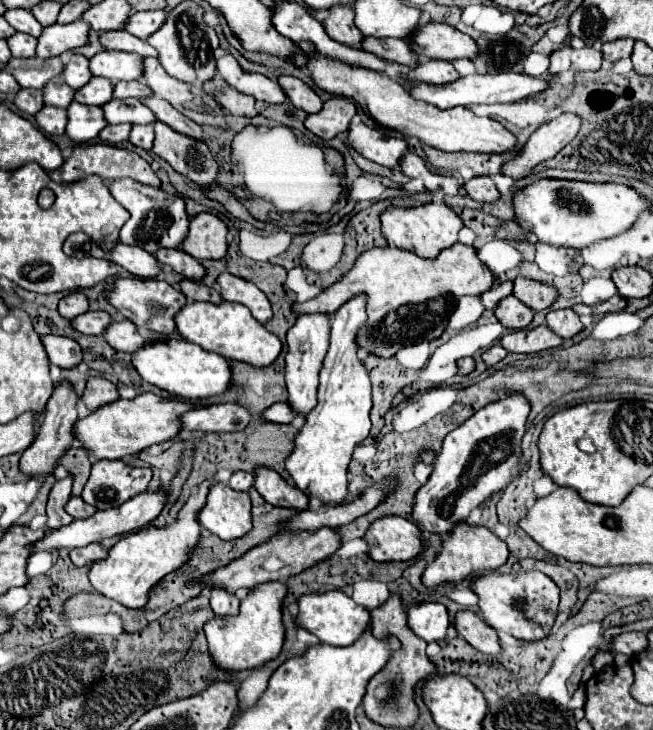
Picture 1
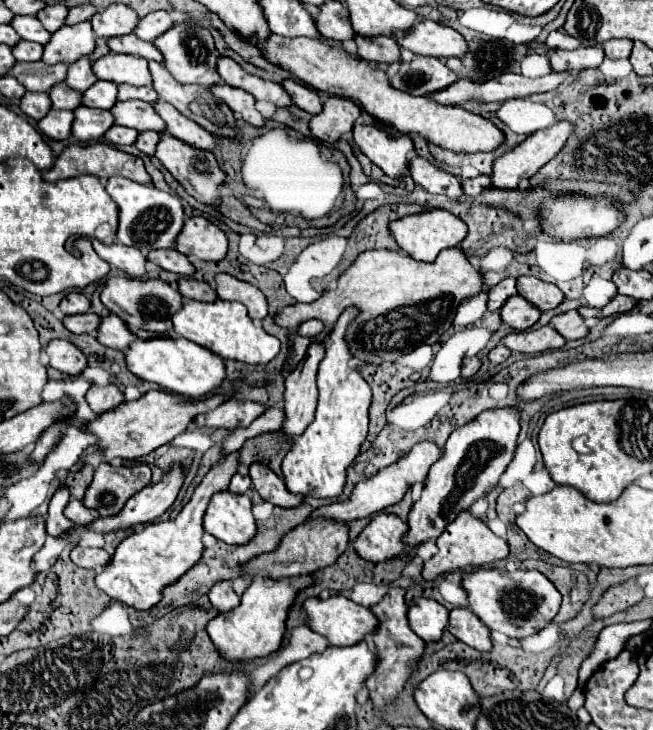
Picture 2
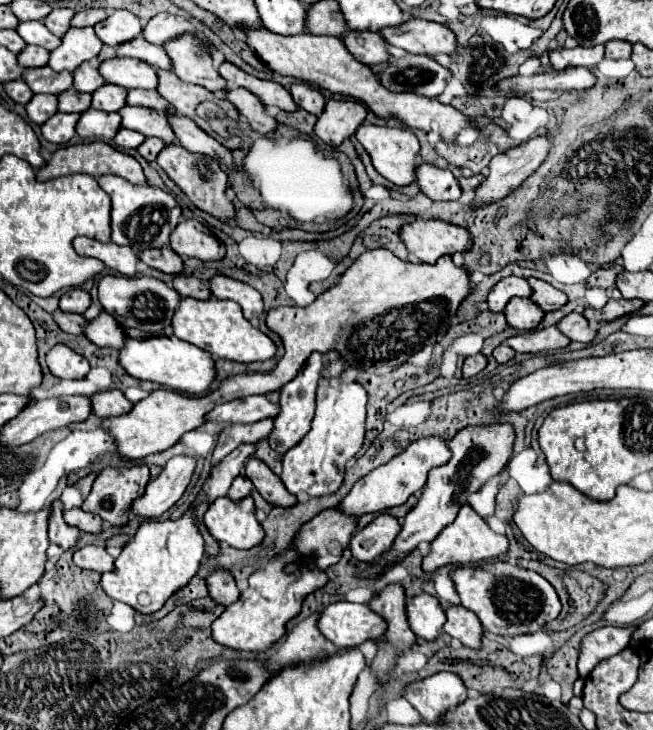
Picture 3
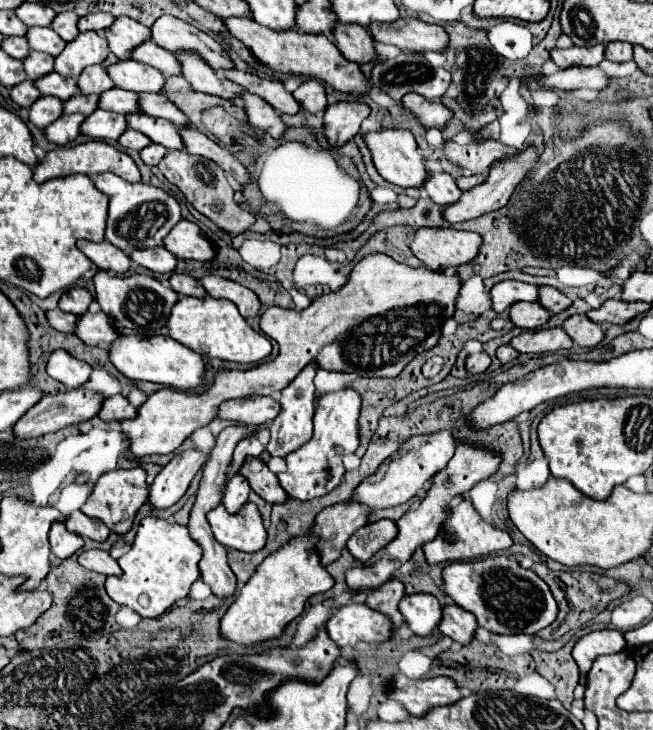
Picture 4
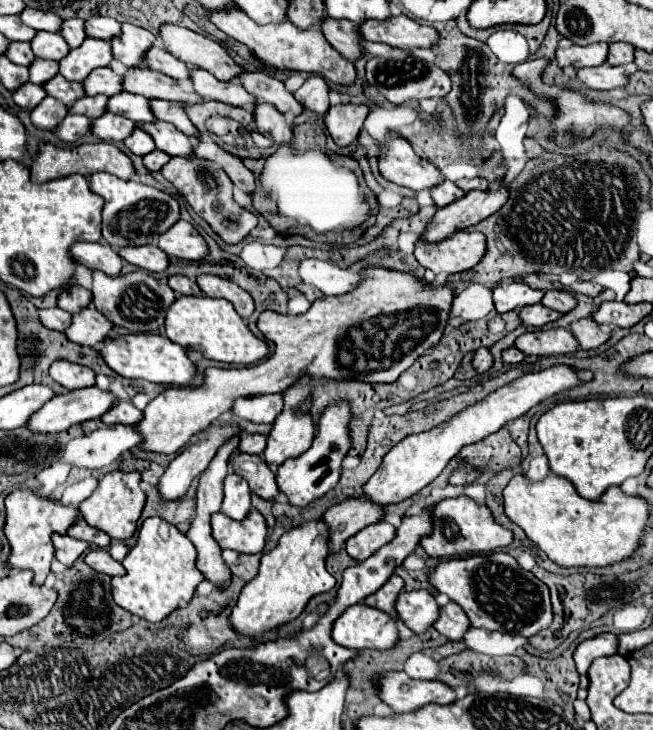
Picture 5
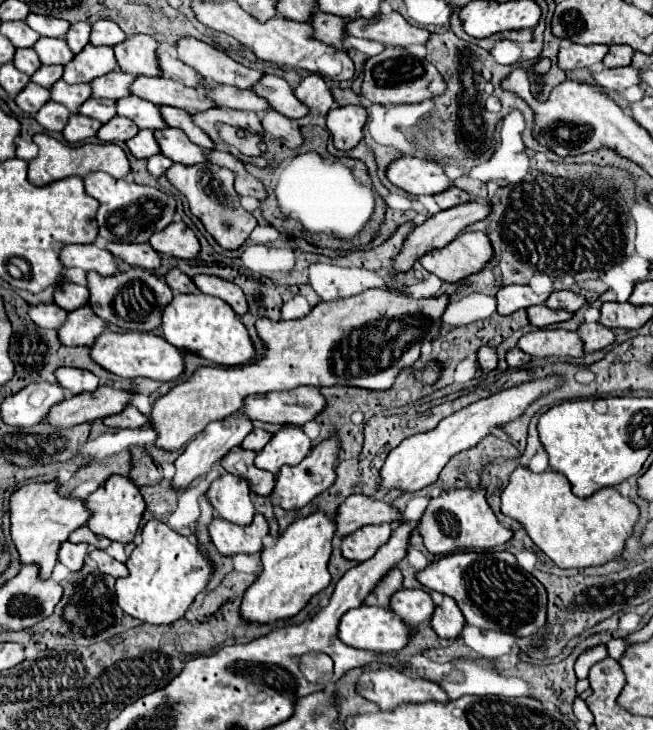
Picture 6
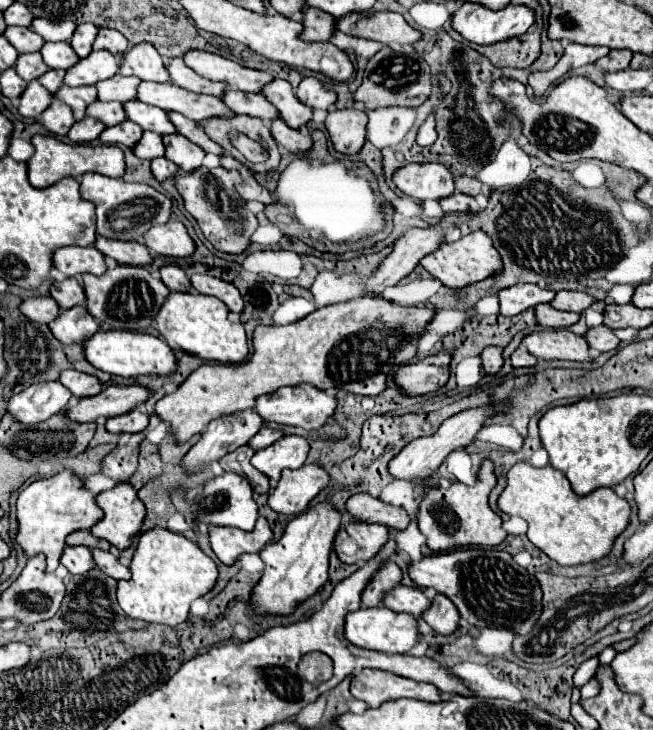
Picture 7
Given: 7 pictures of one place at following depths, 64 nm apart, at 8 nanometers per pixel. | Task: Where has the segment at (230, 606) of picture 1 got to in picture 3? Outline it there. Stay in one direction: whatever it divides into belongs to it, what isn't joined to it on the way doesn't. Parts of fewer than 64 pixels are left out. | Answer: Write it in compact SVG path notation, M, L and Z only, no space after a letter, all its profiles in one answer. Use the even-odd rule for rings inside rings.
M216 568L206 576L206 586L208 586L210 596L222 606L230 606L232 602L236 602L238 594L240 594L236 588L234 576L222 568Z

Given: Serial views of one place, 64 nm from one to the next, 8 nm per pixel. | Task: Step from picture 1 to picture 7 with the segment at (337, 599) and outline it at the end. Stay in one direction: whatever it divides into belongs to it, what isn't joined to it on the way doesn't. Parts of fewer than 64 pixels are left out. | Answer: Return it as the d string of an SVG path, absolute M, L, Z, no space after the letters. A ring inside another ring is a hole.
M376 606L376 608L360 608L352 614L348 614L346 618L346 638L360 646L360 648L368 648L368 650L380 650L380 652L398 652L398 654L406 654L416 642L418 642L418 620L410 614L398 614L392 612L384 606Z

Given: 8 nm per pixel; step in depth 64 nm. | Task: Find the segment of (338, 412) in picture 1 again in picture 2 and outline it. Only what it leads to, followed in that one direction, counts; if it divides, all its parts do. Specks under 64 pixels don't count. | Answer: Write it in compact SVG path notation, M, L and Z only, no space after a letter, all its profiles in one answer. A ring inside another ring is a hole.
M348 308L348 312L344 312L344 316L340 316L340 320L336 322L332 336L328 336L326 356L320 362L320 370L318 370L320 396L318 396L318 410L316 410L314 422L306 428L306 432L302 436L296 436L290 452L286 454L286 458L282 462L282 474L284 474L286 488L294 494L308 494L312 498L338 498L346 484L346 468L360 454L360 446L368 434L368 408L370 408L370 398L372 398L370 386L366 384L366 380L360 376L358 370L348 366L352 354L348 352L348 344L344 344L344 332L348 328L348 320L352 320L354 314L356 314L356 308Z

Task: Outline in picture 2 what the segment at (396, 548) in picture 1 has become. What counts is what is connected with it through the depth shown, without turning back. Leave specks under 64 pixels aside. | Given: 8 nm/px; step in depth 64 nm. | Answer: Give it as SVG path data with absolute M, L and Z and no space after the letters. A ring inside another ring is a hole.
M376 514L372 522L358 534L352 542L356 554L370 562L382 562L404 552L402 534L406 532L406 522L394 514Z

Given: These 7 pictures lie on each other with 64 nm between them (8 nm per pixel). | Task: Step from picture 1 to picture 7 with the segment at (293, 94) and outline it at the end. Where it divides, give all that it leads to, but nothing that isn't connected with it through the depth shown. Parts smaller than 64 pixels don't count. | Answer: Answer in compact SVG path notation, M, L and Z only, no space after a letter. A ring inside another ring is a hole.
M308 76L300 82L300 86L296 88L296 94L298 94L298 100L310 108L328 110L336 102L336 92L324 90L324 86L312 76Z

